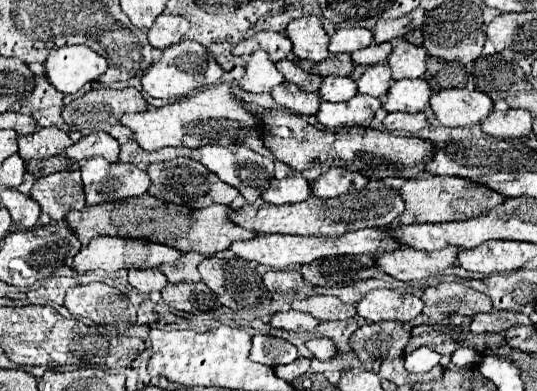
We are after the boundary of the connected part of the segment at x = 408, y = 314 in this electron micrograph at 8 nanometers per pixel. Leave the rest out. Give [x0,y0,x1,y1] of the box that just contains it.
[357,290,421,322]

